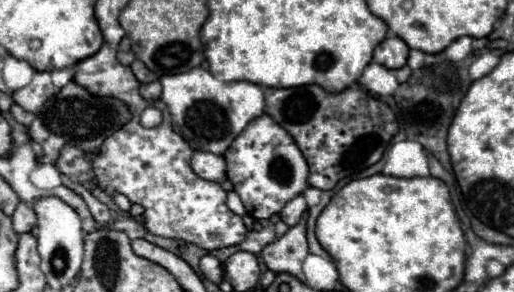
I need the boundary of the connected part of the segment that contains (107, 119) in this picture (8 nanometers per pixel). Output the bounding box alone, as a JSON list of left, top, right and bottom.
[29,82,131,162]

